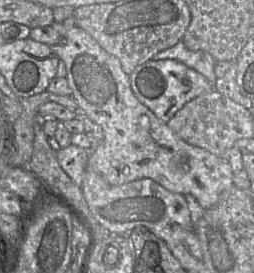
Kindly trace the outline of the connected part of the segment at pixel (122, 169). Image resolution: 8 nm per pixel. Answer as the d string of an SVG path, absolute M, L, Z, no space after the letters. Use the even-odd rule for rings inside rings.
M53 22L51 26L59 34L59 43L50 46L50 48L65 63L66 78L72 90L72 96L83 115L98 124L104 132L103 141L90 153L87 163L88 169L99 173L110 185L118 186L131 181L150 178L170 192L182 195L192 194L203 209L215 206L221 193L234 186L234 173L231 166L221 157L203 148L186 143L165 122L157 118L134 95L130 84L130 75L123 71L120 60L107 53L85 30L77 26L66 28L58 22Z

